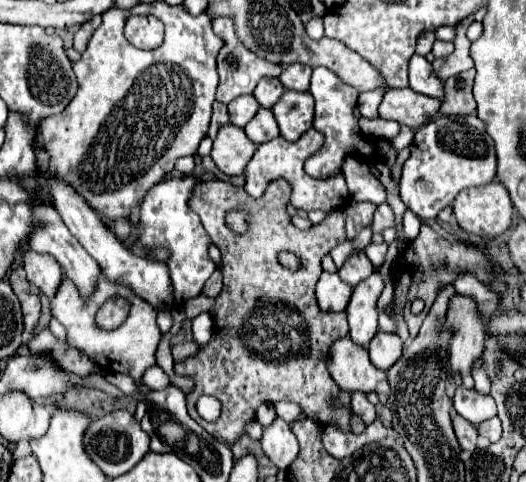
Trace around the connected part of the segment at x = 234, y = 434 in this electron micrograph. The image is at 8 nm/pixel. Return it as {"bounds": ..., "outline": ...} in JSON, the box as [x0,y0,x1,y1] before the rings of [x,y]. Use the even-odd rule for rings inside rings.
{"bounds":[175,180,351,444],"outline":[[[209,180],[201,182],[191,200],[191,208],[201,216],[201,222],[211,236],[213,244],[223,252],[221,254],[221,274],[223,274],[223,292],[217,298],[191,298],[185,302],[185,312],[187,316],[197,316],[203,312],[209,312],[213,316],[213,336],[209,344],[201,344],[199,352],[191,358],[185,358],[181,362],[175,362],[175,374],[177,376],[191,376],[195,380],[193,390],[187,394],[187,410],[189,414],[217,440],[233,444],[245,434],[245,424],[255,420],[255,412],[259,404],[265,402],[279,402],[279,400],[289,400],[297,402],[303,412],[319,420],[321,424],[331,424],[339,430],[351,430],[349,420],[351,420],[351,408],[349,406],[335,406],[333,398],[339,392],[339,386],[333,382],[329,370],[327,370],[327,354],[329,348],[335,340],[347,336],[349,326],[347,326],[347,314],[345,312],[323,312],[317,306],[315,300],[315,284],[323,272],[321,260],[323,256],[329,254],[335,246],[346,240],[345,220],[343,214],[339,216],[329,216],[315,228],[303,232],[297,230],[291,224],[291,218],[287,216],[287,204],[291,196],[291,186],[287,180],[275,180],[269,184],[267,192],[259,198],[253,200],[243,192],[243,188],[237,188],[229,182],[223,180]],[[231,208],[247,208],[251,212],[251,232],[247,236],[235,236],[229,228],[225,228],[225,214]],[[279,252],[293,252],[299,256],[301,266],[297,272],[287,270],[285,266],[279,264]],[[211,394],[217,396],[223,404],[221,418],[217,422],[205,422],[197,410],[195,402],[199,396]]]}

